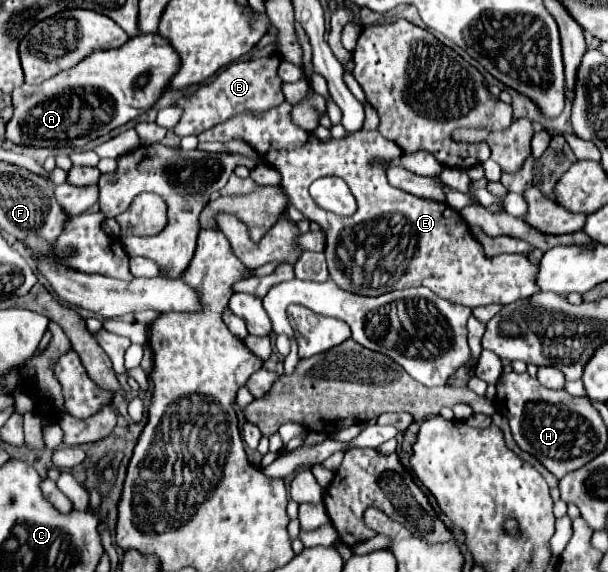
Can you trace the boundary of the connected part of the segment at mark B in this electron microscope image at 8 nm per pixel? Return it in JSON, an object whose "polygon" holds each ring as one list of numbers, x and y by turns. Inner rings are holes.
{"polygon":[[264,56,258,60,232,62,230,66,220,70,212,82,200,86,198,92,178,100,178,106,184,108,184,114,178,122,178,136,180,138,188,136,188,134,198,136,202,130,208,130,208,128,228,120,230,116,234,116,246,108,262,112,262,110,268,110,268,108,282,104,284,94,280,90,282,80,276,74,278,64,280,64,278,56]]}

